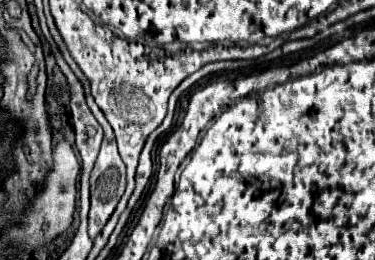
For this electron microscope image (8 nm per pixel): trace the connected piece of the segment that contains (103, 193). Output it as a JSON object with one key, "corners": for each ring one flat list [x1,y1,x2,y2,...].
{"corners":[[83,77,81,81,83,81,83,85,85,85,87,105,91,107,91,111,93,111,93,115,95,115,95,119,101,123,101,127,103,127,103,131,105,131,103,145,101,145,101,151,99,151,97,163,95,163,95,167,93,167,93,171,91,171,91,211,89,211,89,237,91,237,91,239,95,239,95,237,101,233,101,229,105,227,105,223,109,221,111,213,115,211,115,207,117,207,117,203,119,203,119,199,121,199,121,195,123,195,123,191,125,191,125,163,121,161,121,157,119,157,119,153,117,153,117,143,115,143,115,135,113,135,111,125,107,123,107,119,105,119,105,117,103,117,103,113,101,113,101,109,95,105,95,101,93,101,93,97,91,97,91,91,89,91,89,81,87,81,85,77]]}

